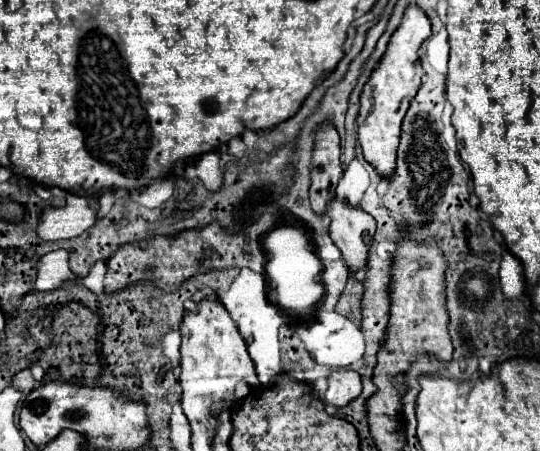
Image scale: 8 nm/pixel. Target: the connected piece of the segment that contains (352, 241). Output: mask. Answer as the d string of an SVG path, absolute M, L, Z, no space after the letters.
M333 197L327 205L331 217L329 235L343 253L345 263L351 271L359 271L367 265L367 251L373 241L375 221L359 205L349 205L339 197Z

